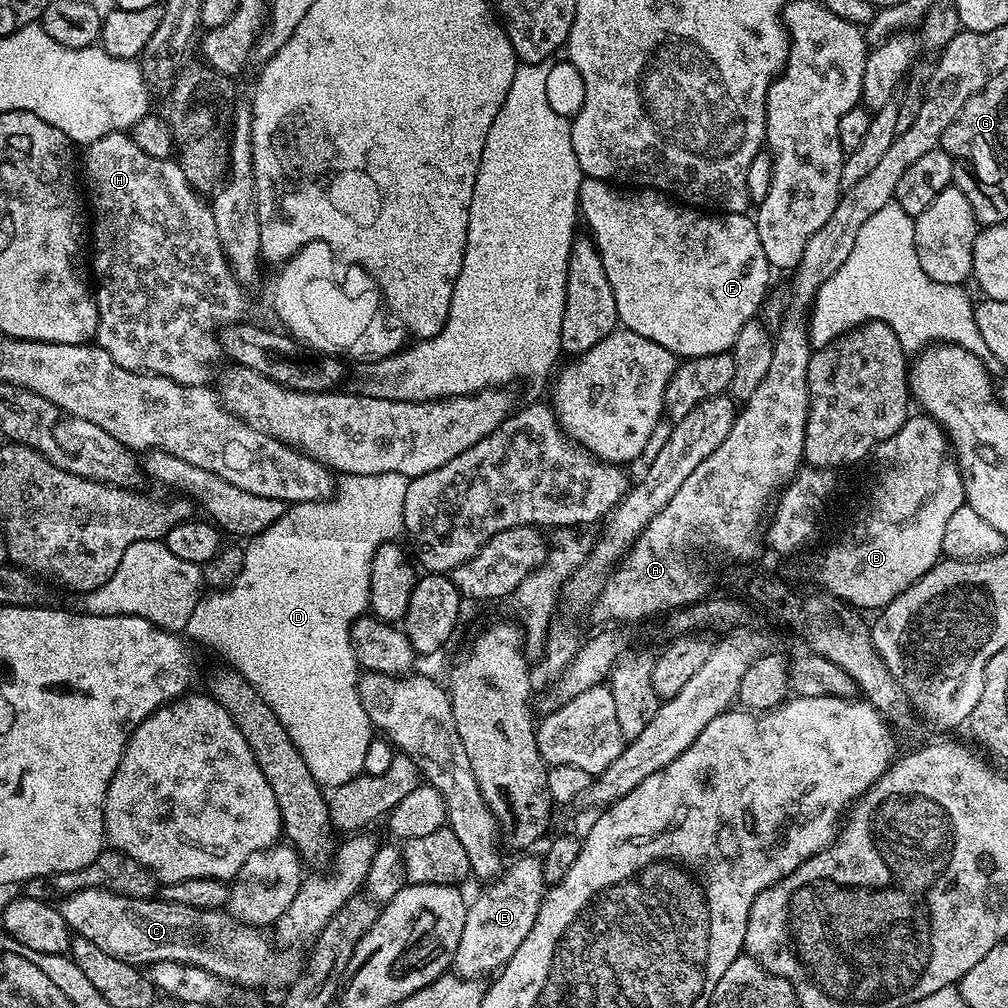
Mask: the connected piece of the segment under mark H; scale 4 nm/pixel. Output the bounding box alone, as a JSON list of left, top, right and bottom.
[84,131,236,388]

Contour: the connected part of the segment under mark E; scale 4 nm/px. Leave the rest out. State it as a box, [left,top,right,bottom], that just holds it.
[453,854,546,979]

